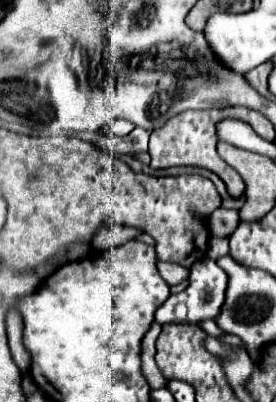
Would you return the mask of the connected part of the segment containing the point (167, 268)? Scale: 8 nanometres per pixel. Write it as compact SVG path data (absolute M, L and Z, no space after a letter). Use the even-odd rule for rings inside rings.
M163 265L163 267L159 267L159 273L161 273L161 277L163 277L169 285L177 285L177 283L181 283L181 281L187 279L189 269L185 269L185 267L181 267L181 265Z

